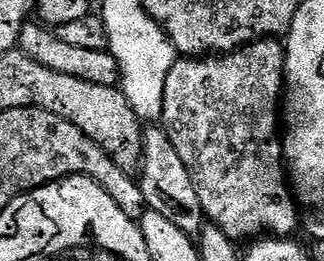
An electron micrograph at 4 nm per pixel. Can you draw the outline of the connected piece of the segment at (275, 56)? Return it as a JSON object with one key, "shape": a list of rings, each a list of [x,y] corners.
{"shape":[[[261,38],[258,42],[233,50],[231,54],[203,56],[201,58],[179,57],[174,63],[172,72],[168,72],[168,80],[164,80],[164,112],[160,125],[165,130],[168,140],[172,140],[172,148],[176,148],[180,160],[184,160],[184,168],[188,168],[188,176],[192,176],[192,188],[196,188],[196,196],[200,200],[203,215],[210,224],[220,228],[220,231],[224,232],[225,236],[231,240],[239,240],[238,238],[254,240],[259,236],[290,238],[297,226],[299,229],[300,207],[288,181],[280,141],[280,103],[284,97],[285,81],[286,48],[278,38]]]}

